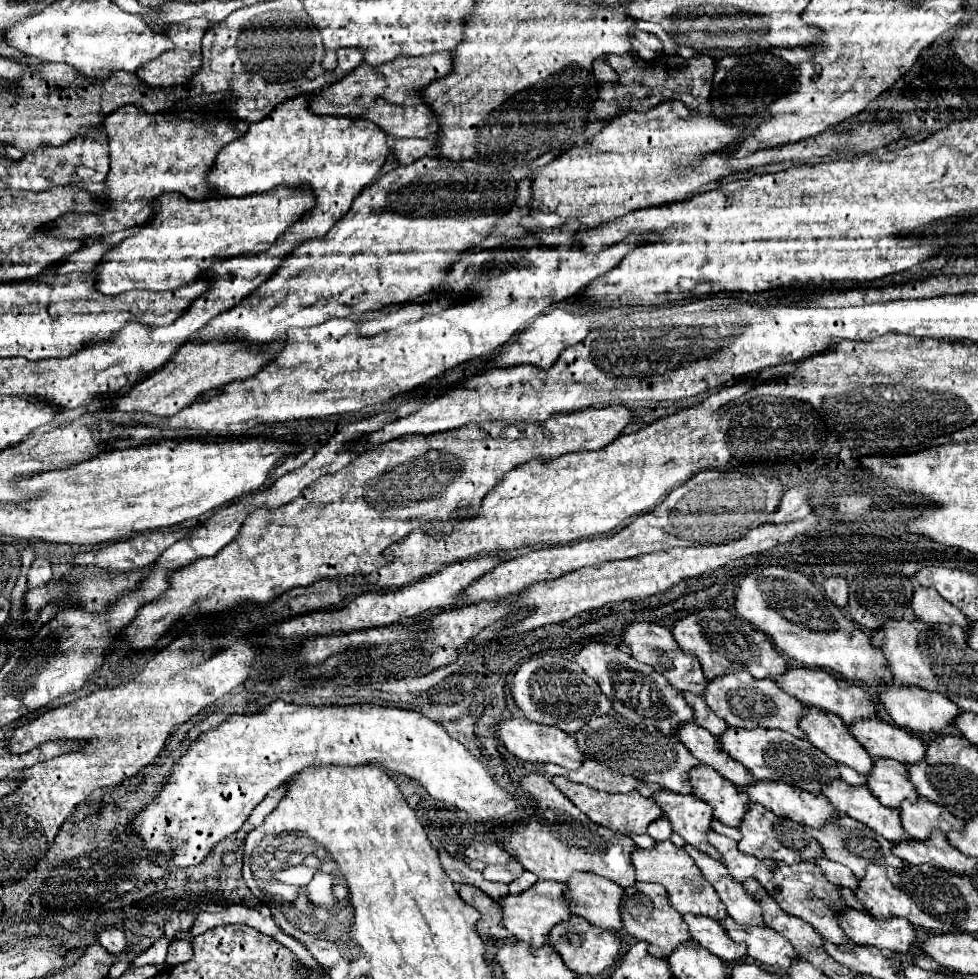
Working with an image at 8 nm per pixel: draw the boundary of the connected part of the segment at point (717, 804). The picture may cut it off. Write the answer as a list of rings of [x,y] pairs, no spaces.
[[[697,766],[689,774],[693,794],[713,806],[715,818],[727,826],[739,826],[747,808],[747,794],[733,782],[725,780],[711,766]]]

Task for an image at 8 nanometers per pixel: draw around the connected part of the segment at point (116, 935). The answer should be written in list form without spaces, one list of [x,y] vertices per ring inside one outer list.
[[[105,928],[105,932],[99,934],[99,942],[111,954],[121,954],[125,950],[125,946],[127,946],[125,934],[121,930],[115,930],[115,928]]]

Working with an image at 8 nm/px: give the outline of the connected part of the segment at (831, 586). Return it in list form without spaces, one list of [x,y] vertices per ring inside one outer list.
[[[827,578],[823,586],[825,586],[827,596],[829,596],[839,608],[847,606],[847,582],[845,582],[845,578]]]

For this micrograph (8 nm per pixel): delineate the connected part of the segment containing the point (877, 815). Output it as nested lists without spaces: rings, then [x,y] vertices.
[[[833,782],[833,786],[825,786],[823,796],[829,798],[837,806],[841,814],[847,814],[877,834],[881,834],[889,842],[907,842],[911,836],[901,826],[901,818],[897,810],[885,808],[865,786],[851,786],[847,782]]]

